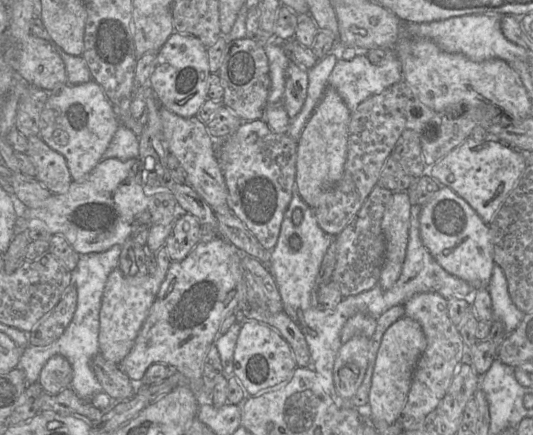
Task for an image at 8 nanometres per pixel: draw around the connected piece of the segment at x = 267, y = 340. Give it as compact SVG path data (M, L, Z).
M255 319L241 323L233 355L233 375L246 396L255 396L266 388L290 379L296 366L290 345L276 329Z

